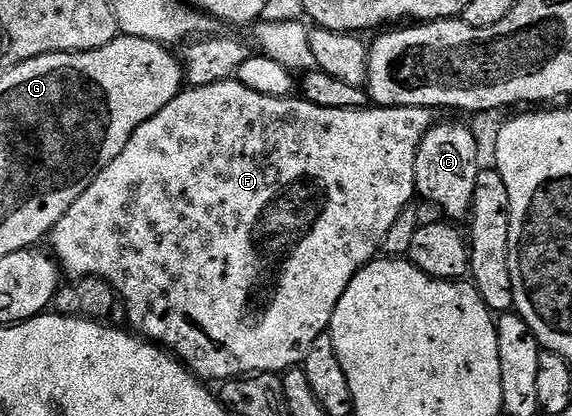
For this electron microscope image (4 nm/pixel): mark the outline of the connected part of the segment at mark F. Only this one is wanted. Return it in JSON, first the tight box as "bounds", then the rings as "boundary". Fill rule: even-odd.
{"bounds":[50,78,432,382],"boundary":[[[235,78],[197,88],[185,87],[170,106],[162,106],[154,118],[142,122],[142,126],[134,130],[122,154],[118,154],[118,158],[114,158],[114,162],[110,162],[110,166],[106,166],[94,182],[90,182],[74,206],[62,214],[50,233],[51,255],[56,257],[69,277],[98,276],[110,282],[120,298],[123,315],[128,315],[132,323],[129,324],[131,331],[168,349],[201,381],[223,382],[235,376],[250,376],[253,372],[283,374],[290,368],[303,365],[310,342],[331,329],[338,298],[346,294],[346,286],[350,286],[354,274],[377,259],[386,230],[390,230],[390,226],[394,226],[394,218],[413,203],[417,195],[416,155],[422,138],[432,128],[432,116],[431,108],[369,106],[330,110],[295,95],[260,94]]]}

